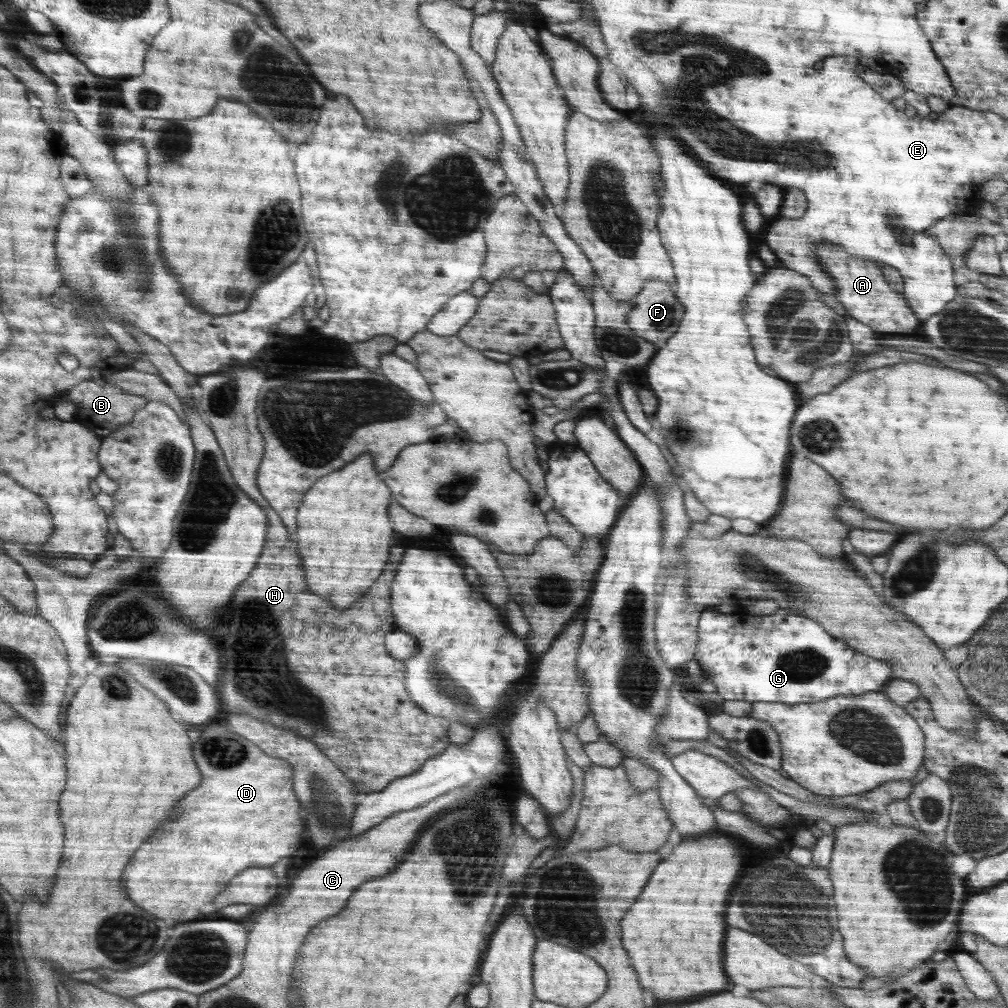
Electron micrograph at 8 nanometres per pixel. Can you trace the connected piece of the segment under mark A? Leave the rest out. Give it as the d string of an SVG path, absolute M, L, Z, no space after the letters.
M816 244L816 248L820 248L816 252L818 261L822 262L824 270L836 282L836 298L850 317L883 336L905 336L908 334L904 332L913 332L922 325L922 320L912 310L907 298L888 283L883 269L880 269L876 262L848 256L834 244Z

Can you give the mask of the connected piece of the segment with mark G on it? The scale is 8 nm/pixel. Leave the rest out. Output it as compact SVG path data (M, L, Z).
M781 609L768 616L738 612L740 610L732 614L722 614L718 610L706 610L702 612L697 626L698 648L693 658L702 667L706 680L716 685L718 694L725 701L746 700L751 703L799 705L823 701L838 694L859 695L860 692L880 691L892 680L892 666L888 666L888 662L856 651L811 618Z

